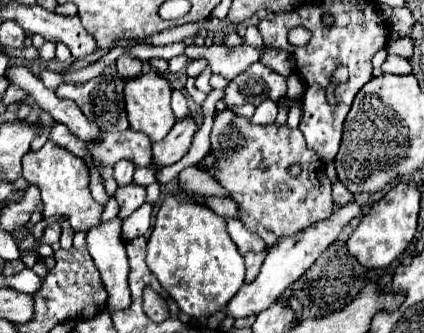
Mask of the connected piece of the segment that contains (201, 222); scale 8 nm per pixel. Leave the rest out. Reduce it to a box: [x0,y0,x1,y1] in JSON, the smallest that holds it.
[146,197,244,317]

